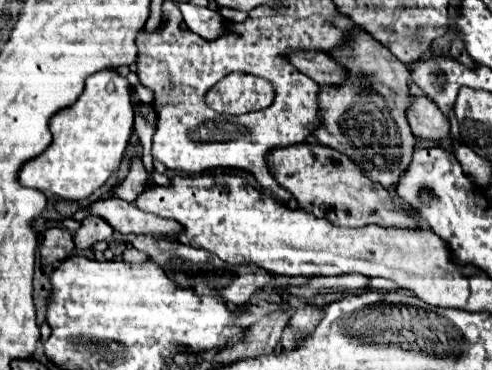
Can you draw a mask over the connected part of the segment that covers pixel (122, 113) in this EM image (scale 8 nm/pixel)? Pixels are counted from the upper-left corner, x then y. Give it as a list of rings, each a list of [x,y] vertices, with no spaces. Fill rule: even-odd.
[[[115,69],[93,73],[85,81],[85,89],[79,95],[77,103],[71,107],[65,107],[55,115],[55,141],[33,161],[25,163],[19,173],[19,183],[25,187],[33,187],[39,191],[49,191],[65,201],[81,201],[87,199],[93,191],[97,191],[113,171],[119,169],[119,163],[123,159],[123,153],[127,149],[129,137],[133,133],[133,97],[131,97],[131,83],[129,79],[121,77]]]

